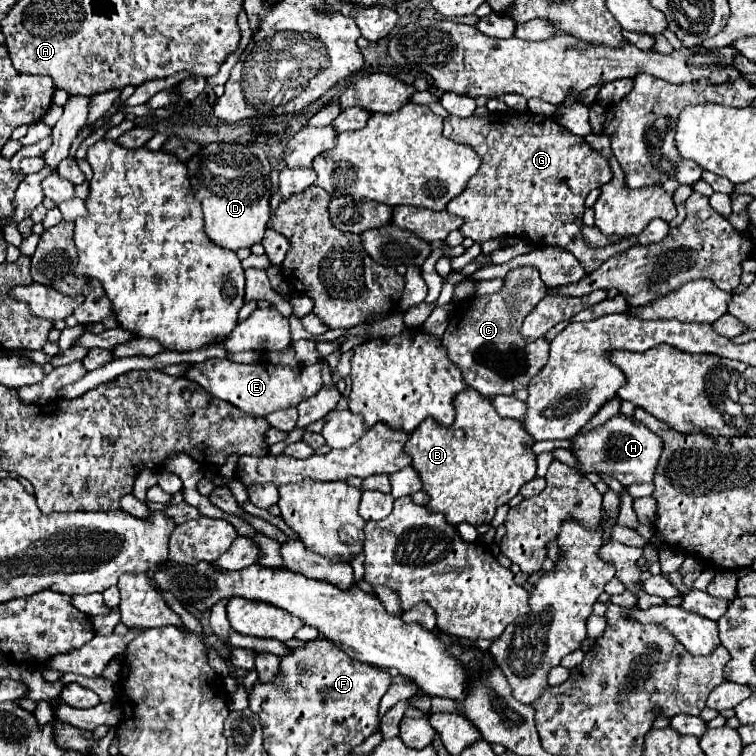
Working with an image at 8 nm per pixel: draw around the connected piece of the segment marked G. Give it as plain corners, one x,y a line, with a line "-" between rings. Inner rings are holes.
490,112
486,116
468,116
468,118
448,116
444,120
444,136
450,138
452,142
468,144
482,158
478,172
470,178
470,184
466,184
464,192
454,200
450,200
450,204
446,206
450,214
464,218
464,226
460,228
460,232
466,238
472,238
474,242
482,244
498,236
514,236
536,248
560,246
578,258
578,262
586,268
586,274
594,272
610,256
622,254
626,248
632,246
628,238
610,244
606,248
592,248
586,244
582,236
584,200
590,194
590,190
600,188
612,180
612,168
600,152
592,150
584,142
582,136
572,134
570,130
554,122
550,116
538,116
532,112
522,112
522,114

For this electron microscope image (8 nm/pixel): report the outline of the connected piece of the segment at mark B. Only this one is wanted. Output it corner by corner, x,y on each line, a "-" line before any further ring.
474,388
462,390
462,394
454,398
454,406
456,418
452,426
442,428
434,418
426,418
410,434
404,450
412,456
412,466
424,482
424,492
430,496
428,508
432,512
446,514
446,520
454,526
460,522
470,522
472,526
490,524
496,508
508,504
518,494
520,486
536,476
536,454
530,450
534,440
530,440
530,434
522,428
520,420
498,416
498,412
490,408
490,398
478,394

